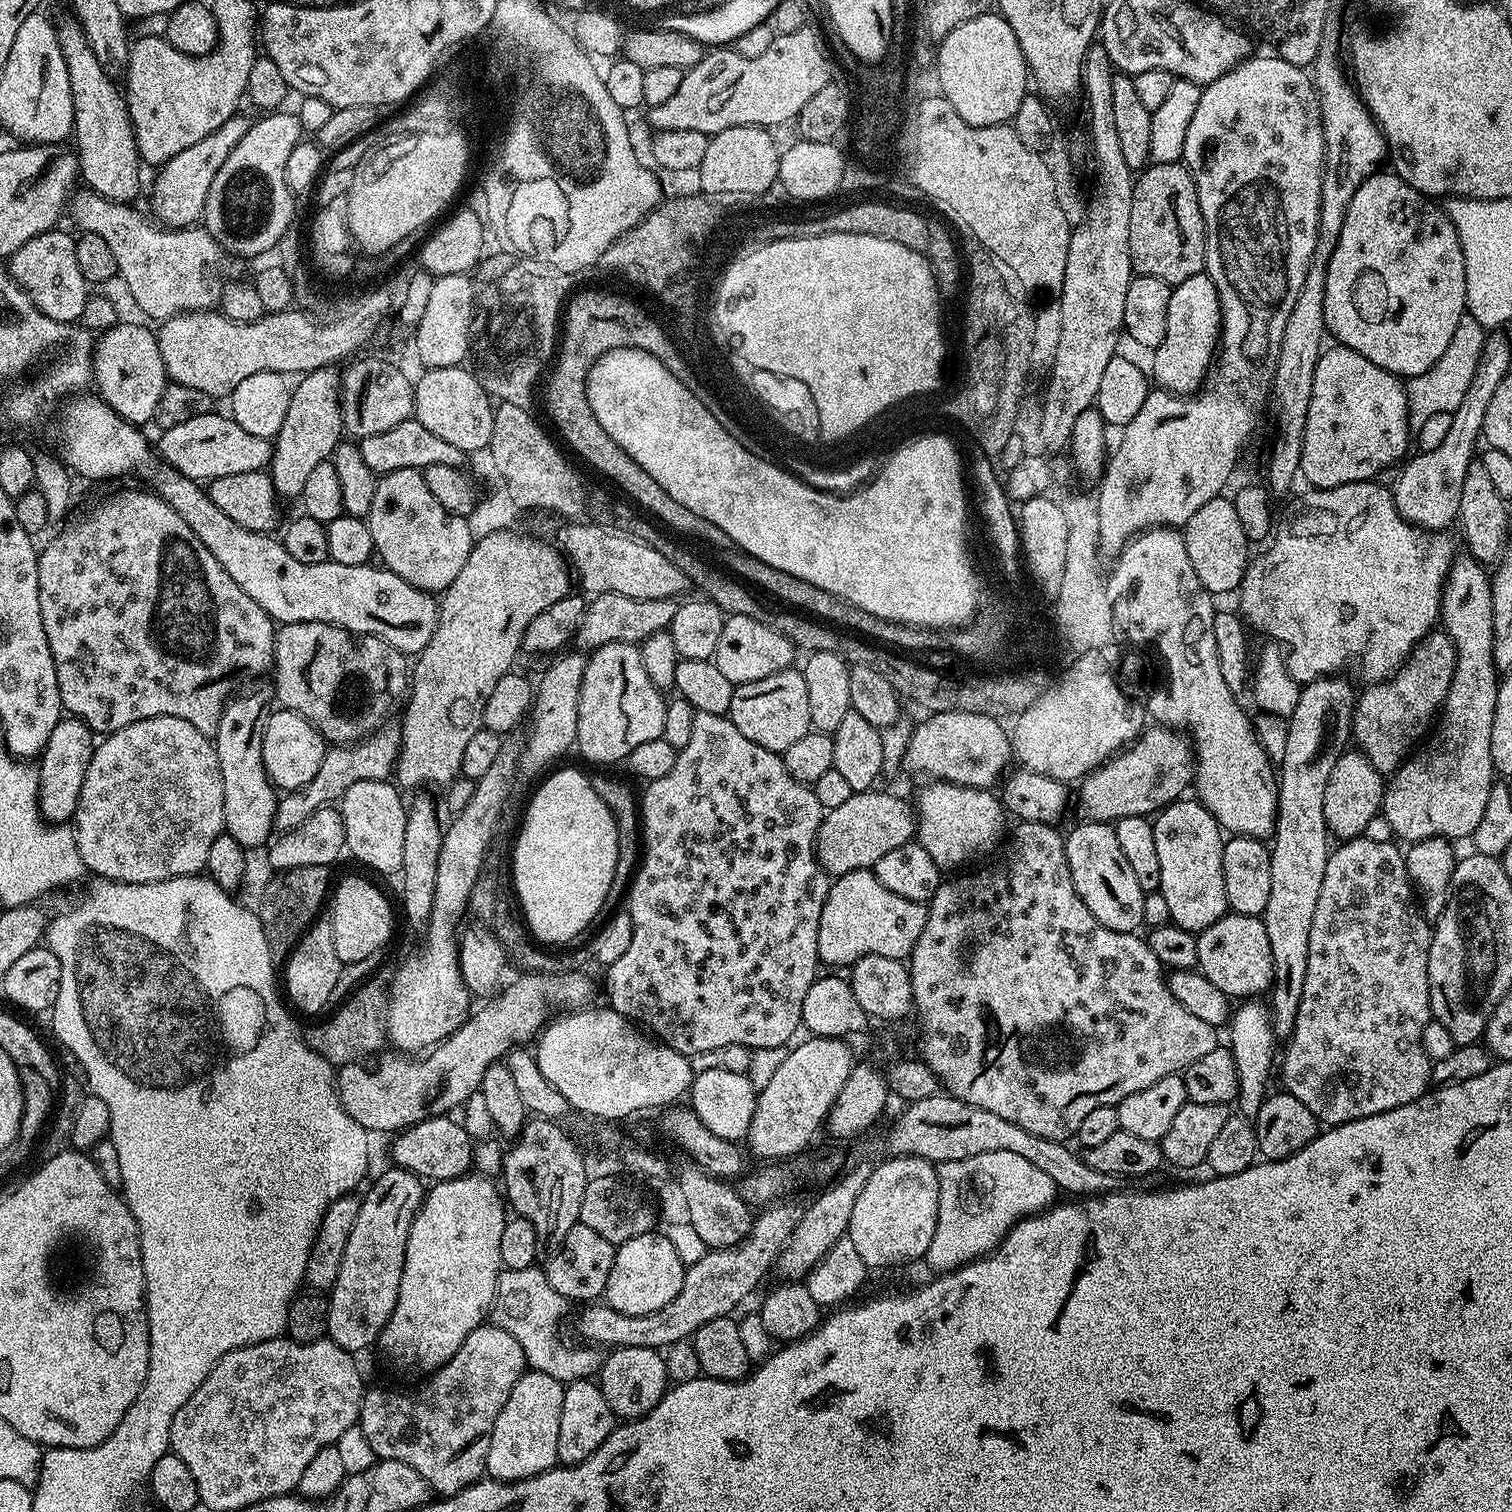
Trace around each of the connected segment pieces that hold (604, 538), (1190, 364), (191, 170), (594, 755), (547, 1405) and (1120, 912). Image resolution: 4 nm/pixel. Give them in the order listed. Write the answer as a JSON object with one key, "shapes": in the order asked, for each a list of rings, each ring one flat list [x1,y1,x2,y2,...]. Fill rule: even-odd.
{"shapes":[[[580,522,561,523,564,525,557,530,554,540,585,593,613,592,634,599,673,599,683,597,683,592,690,588,686,574,674,562,666,562,649,544,601,528,595,522,576,523]],[[1207,271,1186,278,1186,282,1175,285,1170,294,1170,310,1166,312,1166,338,1151,353,1150,376,1165,392,1186,396,1201,391,1206,377,1214,364,1220,342,1222,313,1220,299,1214,282]],[[243,114,226,118,214,134,206,134,202,142,194,142,194,146,186,146,182,154,174,154,159,169,156,181,152,184,152,212,151,215,166,228,190,228,203,217,206,198,210,194,210,185,214,183,214,174,230,158,230,150,242,142,242,138,253,121]],[[610,642,606,646,595,649,587,657,586,674,582,678,580,687,580,701,578,702,578,734,575,747,592,764,616,764,627,761,629,754,638,750,642,742,654,742,662,737,662,722,666,719,666,703,661,689,650,682,637,645]],[[525,1371,514,1382,498,1422,490,1434,490,1450,486,1454,486,1472,491,1479,504,1480,507,1484,525,1480,557,1467,558,1422,562,1418,565,1385,550,1378,550,1374]],[[1080,822,1072,833,1067,833,1064,845,1074,890,1078,890,1078,898,1086,902,1086,910,1110,930,1136,932,1144,924,1142,902,1146,894,1142,886,1138,886,1130,862,1126,862,1118,847,1115,827,1108,822]]]}

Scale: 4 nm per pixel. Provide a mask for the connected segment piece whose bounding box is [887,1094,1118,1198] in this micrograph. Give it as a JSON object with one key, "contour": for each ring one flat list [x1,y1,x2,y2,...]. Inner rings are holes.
{"contour":[[937,1094,913,1100,905,1108,908,1109,897,1118,888,1132,889,1157,917,1156,939,1166,962,1158,974,1158,974,1154,1010,1150,1010,1154,1021,1155,1032,1165,1038,1166,1038,1170,1044,1171,1049,1178,1054,1178,1057,1189,1061,1193,1069,1192,1072,1195,1069,1197,1102,1196,1117,1187,1117,1177,1086,1166,1083,1158,1077,1153,1075,1156,1067,1148,1069,1145,1065,1141,1030,1134,1030,1130,1022,1130,1022,1126,1014,1126,1014,1122,1006,1122,1006,1118,998,1118,998,1114,990,1114,990,1110,962,1102,956,1096]]}

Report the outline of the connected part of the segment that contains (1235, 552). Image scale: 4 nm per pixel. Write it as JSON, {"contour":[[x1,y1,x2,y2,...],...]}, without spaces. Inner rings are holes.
{"contour":[[1224,494,1210,498,1206,506,1201,506,1194,513,1194,518,1190,518,1190,522,1182,525,1182,531,1186,542,1186,554,1190,554,1190,566,1194,566,1198,582,1202,582,1205,590,1213,594,1235,593,1250,563,1250,542,1246,534,1242,534,1242,525,1231,499]]}

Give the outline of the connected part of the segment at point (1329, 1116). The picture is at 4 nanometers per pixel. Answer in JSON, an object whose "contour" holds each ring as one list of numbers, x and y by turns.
{"contour":[[1365,834,1355,840,1337,843,1329,851,1326,874,1322,878,1322,891,1318,893,1318,906,1314,909,1314,923,1310,925,1310,962,1306,962,1306,986,1302,990,1302,1006,1298,1006,1298,1018,1291,1036,1287,1037,1288,1049,1283,1049,1278,1064,1278,1076,1284,1079,1283,1091,1288,1092,1310,1114,1314,1114,1321,1125,1335,1126,1358,1118,1370,1118,1398,1106,1406,1106,1429,1091,1433,1061,1428,1060,1424,1049,1424,1027,1432,1020,1430,986,1428,985,1428,955,1432,941,1433,925,1424,915,1421,905,1412,897,1414,885,1408,879,1408,865,1403,851,1399,852,1388,840,1371,840]]}

